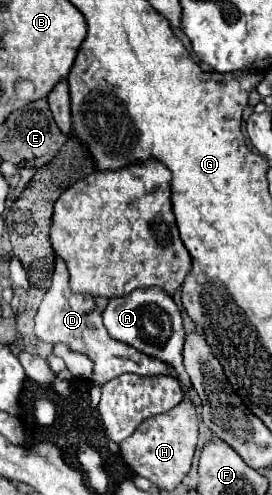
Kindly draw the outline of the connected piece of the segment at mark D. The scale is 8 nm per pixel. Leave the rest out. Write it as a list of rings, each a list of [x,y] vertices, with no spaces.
[[[56,259],[56,269],[52,277],[52,285],[46,291],[38,313],[36,313],[36,325],[34,325],[34,335],[40,341],[46,341],[50,345],[64,343],[68,349],[74,349],[76,353],[84,353],[92,359],[94,363],[94,378],[91,378],[92,385],[102,387],[102,383],[110,381],[112,377],[118,377],[122,373],[136,373],[136,375],[160,375],[168,373],[166,365],[158,361],[156,357],[146,357],[144,353],[128,347],[126,343],[120,343],[112,337],[108,337],[104,325],[102,325],[102,315],[96,309],[96,303],[88,295],[78,295],[72,293],[68,287],[68,271],[62,259]]]

